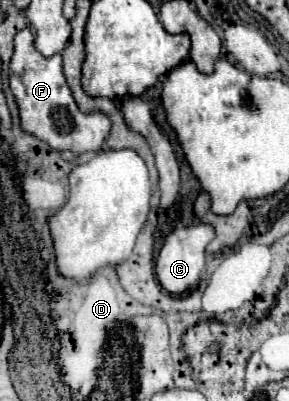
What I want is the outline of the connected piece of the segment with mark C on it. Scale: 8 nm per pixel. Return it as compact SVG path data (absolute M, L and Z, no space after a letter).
M196 223L190 227L176 227L164 241L160 255L156 257L156 277L170 295L182 295L192 291L200 283L202 269L206 265L206 245L214 239L214 227L208 223Z

